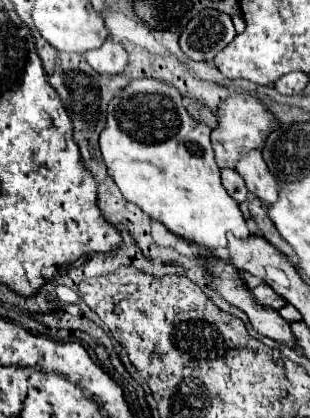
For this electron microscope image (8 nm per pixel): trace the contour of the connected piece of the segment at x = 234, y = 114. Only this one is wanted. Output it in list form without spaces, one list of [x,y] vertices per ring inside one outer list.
[[[236,92],[228,96],[216,112],[218,126],[212,130],[212,146],[216,152],[216,162],[220,168],[236,168],[238,160],[256,148],[264,148],[264,142],[272,130],[280,126],[280,120],[266,108],[262,100],[252,94]]]

